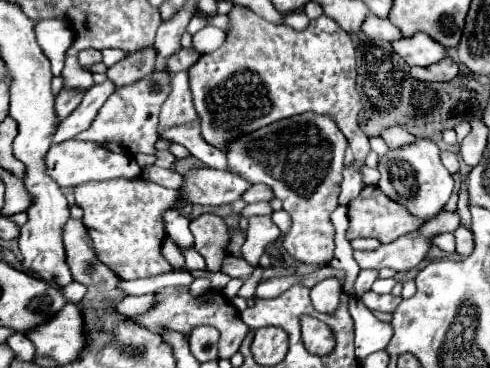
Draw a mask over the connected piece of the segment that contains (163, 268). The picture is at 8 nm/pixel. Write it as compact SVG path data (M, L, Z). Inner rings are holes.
M146 177L112 179L100 183L84 183L74 187L76 205L84 211L84 225L94 245L96 257L108 265L120 279L152 277L174 271L160 255L162 239L166 237L162 213L176 203L176 191L160 187Z

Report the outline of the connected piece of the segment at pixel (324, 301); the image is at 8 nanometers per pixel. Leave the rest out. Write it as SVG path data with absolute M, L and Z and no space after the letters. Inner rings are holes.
M334 277L324 279L310 289L314 309L320 311L320 313L328 313L328 315L332 315L338 309L340 295L342 295L342 285Z

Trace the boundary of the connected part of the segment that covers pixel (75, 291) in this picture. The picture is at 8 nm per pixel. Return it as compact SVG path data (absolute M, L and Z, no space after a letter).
M72 281L70 285L66 285L64 287L64 295L66 295L66 299L68 301L80 301L84 295L86 295L86 287L82 285L82 283L76 283L76 281Z

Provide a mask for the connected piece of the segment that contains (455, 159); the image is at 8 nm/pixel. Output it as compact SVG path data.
M442 151L442 163L452 175L460 171L460 157L454 151Z

